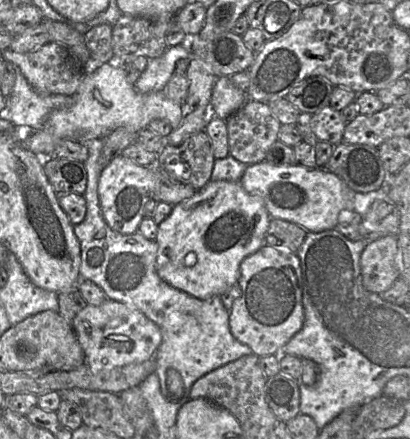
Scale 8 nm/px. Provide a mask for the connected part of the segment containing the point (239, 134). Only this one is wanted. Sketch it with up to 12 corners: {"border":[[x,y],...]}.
{"border":[[248,99],[225,122],[229,154],[266,159],[281,126]]}

